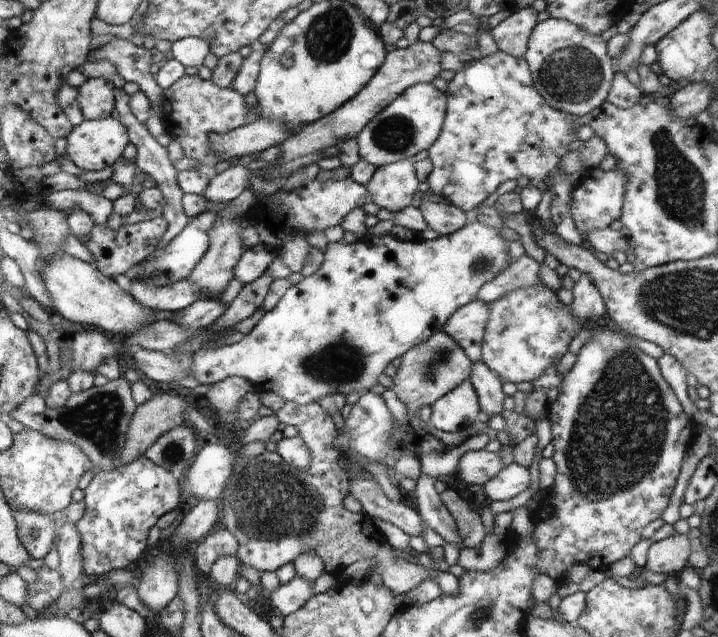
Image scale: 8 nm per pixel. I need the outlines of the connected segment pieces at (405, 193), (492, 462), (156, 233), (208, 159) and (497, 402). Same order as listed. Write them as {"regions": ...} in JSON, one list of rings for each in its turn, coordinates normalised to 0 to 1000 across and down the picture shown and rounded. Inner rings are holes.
{"regions":[[[[565,250],[526,262],[508,294],[521,319],[552,336],[572,320],[582,287],[577,254]]],[[[675,705],[652,708],[641,717],[631,747],[649,761],[677,760],[701,733],[701,722],[696,722],[692,710],[684,711]]],[[[226,339],[208,347],[180,353],[167,353],[163,363],[150,353],[128,353],[125,364],[118,370],[118,383],[128,397],[131,416],[141,429],[157,438],[162,432],[173,432],[181,421],[198,414],[217,396],[226,369],[231,364],[234,350]]],[[[253,118],[242,132],[227,141],[230,177],[223,185],[231,207],[240,220],[247,220],[255,232],[256,245],[274,248],[281,257],[301,259],[308,246],[292,229],[292,212],[311,212],[341,195],[341,151],[322,135],[309,138],[294,124],[281,124],[276,118]]],[[[673,568],[657,571],[659,573],[656,578],[656,589],[653,598],[657,601],[657,606],[663,614],[670,645],[674,650],[678,650],[682,656],[685,653],[691,653],[691,650],[698,650],[698,647],[702,644],[699,639],[699,633],[706,623],[699,614],[699,598]]]]}

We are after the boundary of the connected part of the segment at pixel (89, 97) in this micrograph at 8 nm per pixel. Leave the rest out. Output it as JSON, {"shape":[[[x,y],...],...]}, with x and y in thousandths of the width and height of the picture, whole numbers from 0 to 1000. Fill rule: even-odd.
{"shape":[[[145,121],[123,122],[110,135],[110,168],[123,187],[153,184],[159,173],[159,138]]]}

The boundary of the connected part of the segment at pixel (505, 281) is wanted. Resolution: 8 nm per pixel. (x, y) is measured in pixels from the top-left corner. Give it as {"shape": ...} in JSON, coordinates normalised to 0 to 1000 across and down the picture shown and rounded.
{"shape":[[[731,396],[723,408],[712,411],[688,440],[677,443],[666,457],[663,469],[687,476],[717,455],[755,446],[751,421],[752,416]]]}

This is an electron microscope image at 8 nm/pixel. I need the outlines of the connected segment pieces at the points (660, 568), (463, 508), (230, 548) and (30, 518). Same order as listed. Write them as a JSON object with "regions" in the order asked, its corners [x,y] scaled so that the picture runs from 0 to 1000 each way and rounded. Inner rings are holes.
{"regions":[[[[943,837],[905,856],[898,892],[926,903],[950,898],[960,889],[961,846]]],[[[632,765],[621,768],[611,777],[635,818],[642,854],[646,859],[666,857],[677,841],[670,808],[655,797],[655,791],[641,780],[641,774]]],[[[306,832],[299,838],[290,838],[273,854],[270,876],[272,889],[281,898],[291,900],[294,889],[312,868],[326,871],[330,867],[331,849],[318,832]]],[[[21,799],[19,812],[25,823],[28,848],[36,857],[45,878],[61,878],[75,857],[79,829],[77,813],[36,799]]]]}

